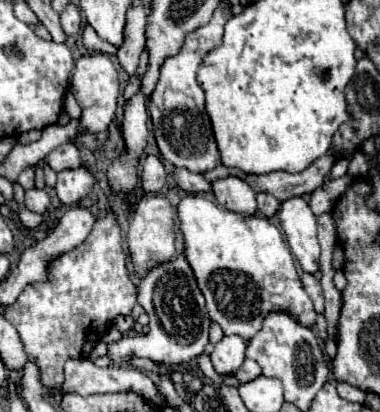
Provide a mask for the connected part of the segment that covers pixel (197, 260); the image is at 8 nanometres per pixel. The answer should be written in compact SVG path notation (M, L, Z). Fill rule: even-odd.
M187 195L177 205L177 219L179 229L183 233L185 259L195 273L201 293L205 295L207 313L213 321L221 325L225 335L241 335L245 341L249 341L261 329L263 317L269 311L289 311L291 315L297 315L297 321L301 325L305 327L315 325L317 313L313 303L309 303L309 297L305 295L305 289L299 281L291 249L285 243L281 231L267 217L261 215L241 217L241 213L219 207L207 197Z

